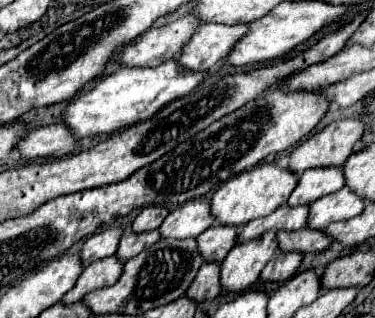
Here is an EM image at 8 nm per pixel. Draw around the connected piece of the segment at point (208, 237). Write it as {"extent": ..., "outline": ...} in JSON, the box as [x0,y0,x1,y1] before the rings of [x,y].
{"extent":[198,226,238,262],"outline":[[[210,226],[204,230],[204,234],[198,236],[200,254],[204,254],[206,262],[222,262],[226,254],[234,248],[234,242],[238,240],[238,226]]]}

